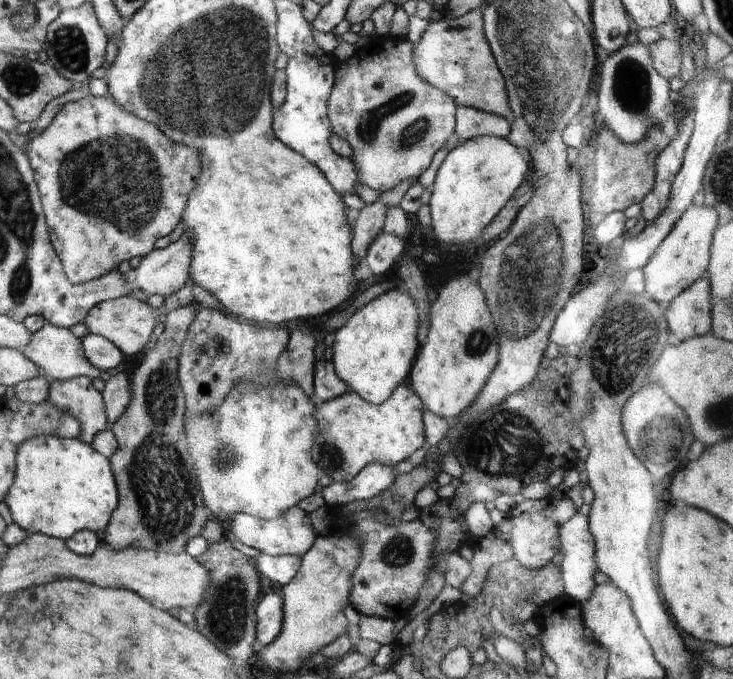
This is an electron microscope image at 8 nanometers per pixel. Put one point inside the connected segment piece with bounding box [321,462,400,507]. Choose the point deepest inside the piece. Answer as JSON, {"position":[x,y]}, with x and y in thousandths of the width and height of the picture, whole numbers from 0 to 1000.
{"position":[510,704]}

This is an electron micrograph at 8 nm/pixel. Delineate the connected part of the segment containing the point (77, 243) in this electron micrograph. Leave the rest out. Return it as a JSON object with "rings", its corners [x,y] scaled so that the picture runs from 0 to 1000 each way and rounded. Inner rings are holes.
{"rings":[[[120,138],[111,147],[90,152],[57,196],[41,203],[37,214],[33,215],[33,222],[40,233],[46,265],[49,265],[53,277],[68,356],[76,374],[82,378],[89,405],[98,418],[119,417],[120,414],[135,411],[156,396],[161,396],[161,390],[165,386],[176,386],[183,377],[194,380],[210,367],[210,356],[216,351],[229,348],[243,333],[243,327],[248,324],[259,281],[265,277],[266,265],[274,252],[267,221],[262,221],[262,216],[248,215],[248,212],[237,212],[206,180],[190,175],[187,171],[168,163],[150,138],[141,143],[130,143]]]}

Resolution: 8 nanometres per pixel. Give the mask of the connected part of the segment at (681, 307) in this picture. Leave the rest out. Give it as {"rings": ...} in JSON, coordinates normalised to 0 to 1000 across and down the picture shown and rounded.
{"rings":[[[966,409],[945,415],[909,452],[915,490],[930,504],[970,489],[970,418]]]}

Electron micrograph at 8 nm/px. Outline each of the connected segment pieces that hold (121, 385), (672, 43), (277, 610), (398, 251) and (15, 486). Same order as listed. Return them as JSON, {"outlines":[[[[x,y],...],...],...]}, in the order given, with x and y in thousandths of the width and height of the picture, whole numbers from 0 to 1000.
{"outlines":[[[[151,548],[151,557],[143,563],[139,583],[146,610],[147,632],[164,616],[179,591],[179,563],[169,548]]],[[[900,57],[883,68],[885,71],[892,100],[911,121],[914,115],[926,112],[929,105],[929,60]]],[[[379,873],[363,875],[349,895],[351,941],[366,951],[372,947],[385,928],[386,918],[386,881]]],[[[523,339],[508,355],[498,377],[499,389],[505,392],[508,405],[527,406],[531,404],[538,393],[543,392],[551,365],[554,365],[551,352]]],[[[55,641],[42,645],[41,648],[35,648],[35,651],[30,651],[30,654],[27,654],[27,660],[25,660],[25,675],[22,675],[22,695],[19,710],[11,720],[5,736],[15,754],[18,767],[27,778],[30,778],[30,781],[34,781],[37,785],[55,785],[86,795],[89,797],[90,804],[98,810],[98,813],[112,819],[123,819],[134,807],[134,803],[138,798],[138,786],[145,778],[147,767],[150,766],[153,753],[158,748],[158,745],[161,745],[161,738],[162,733],[160,726],[160,716],[149,682],[149,676],[146,676],[143,672],[139,672],[139,669],[135,666],[131,666],[126,655],[112,651],[108,645],[85,647],[80,642],[74,641]]]]}

